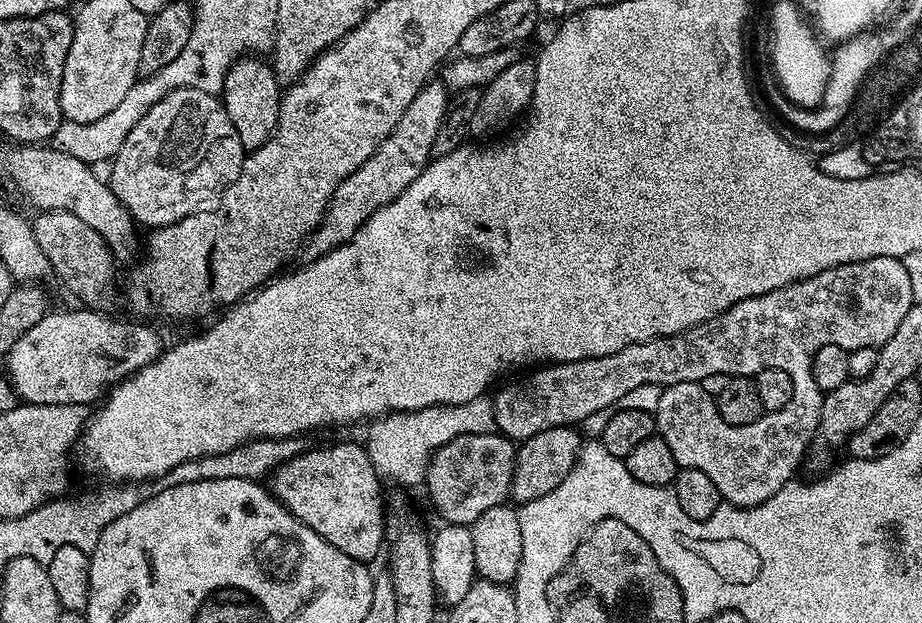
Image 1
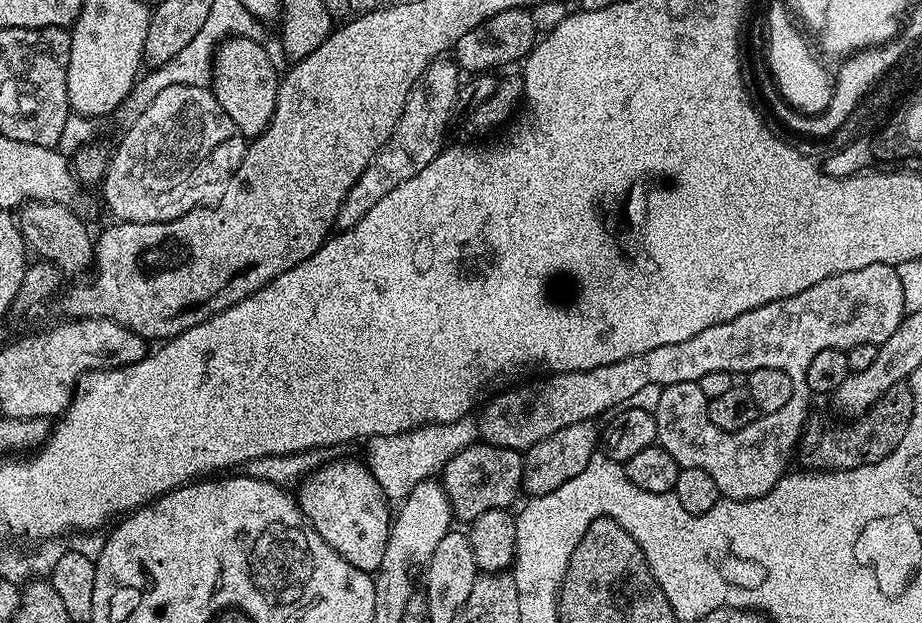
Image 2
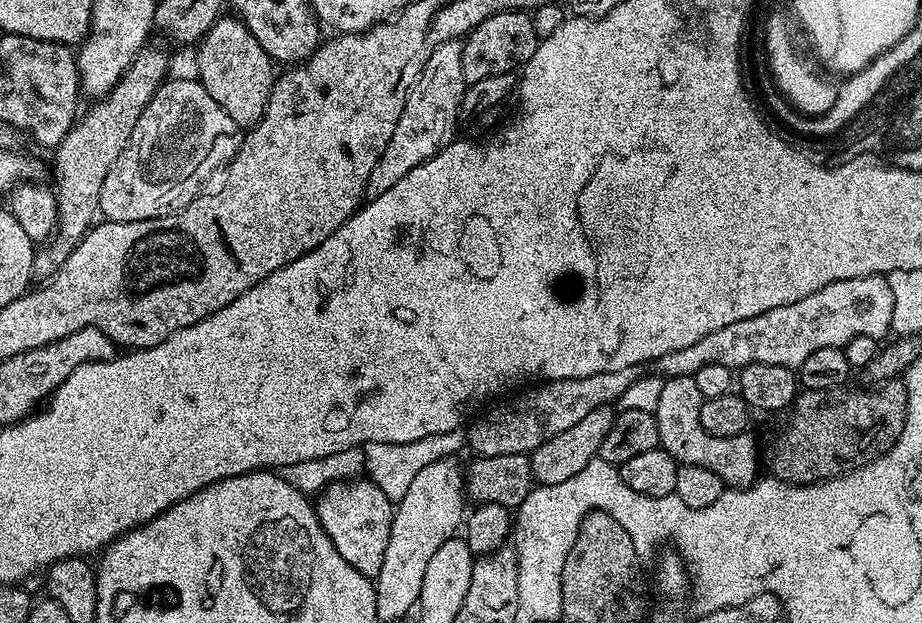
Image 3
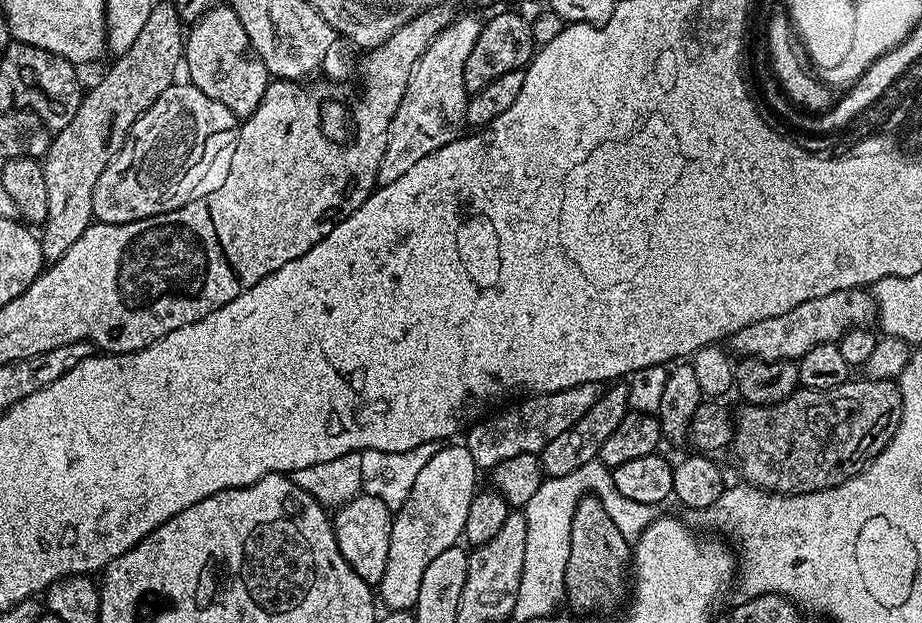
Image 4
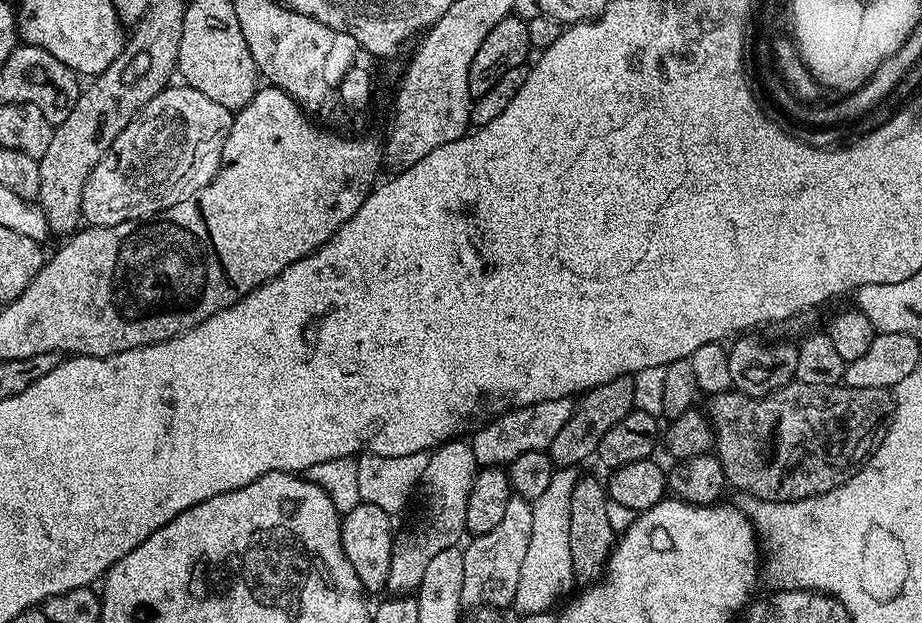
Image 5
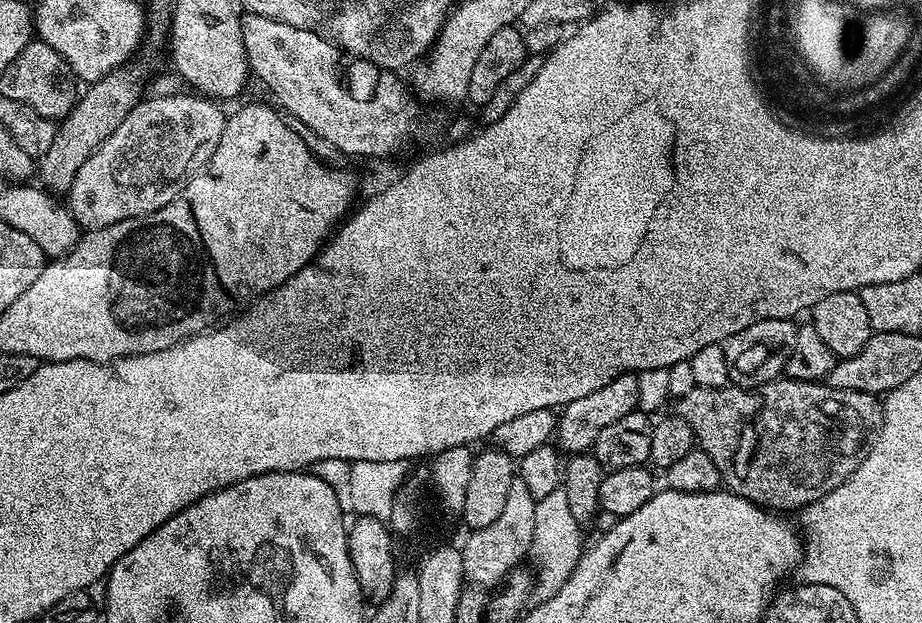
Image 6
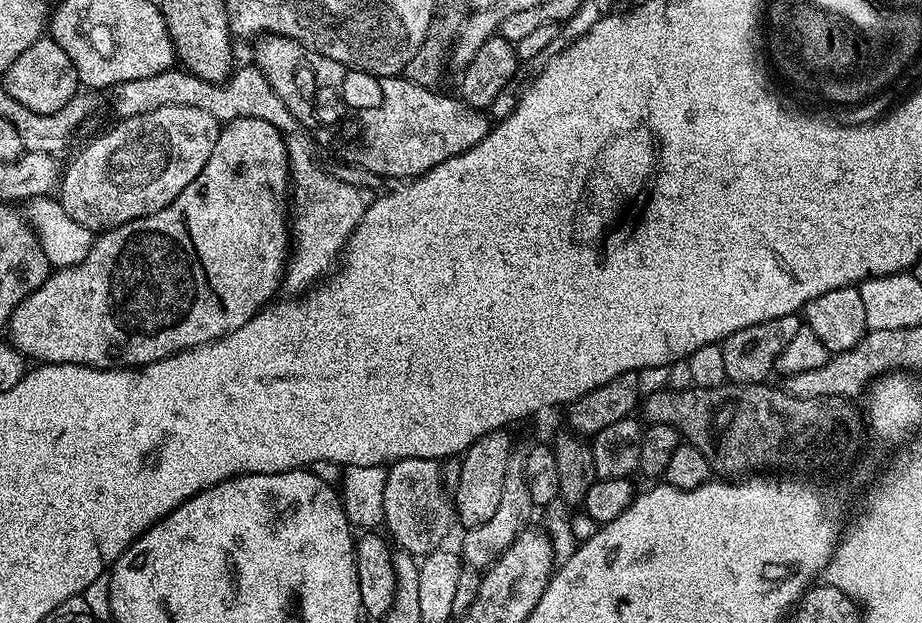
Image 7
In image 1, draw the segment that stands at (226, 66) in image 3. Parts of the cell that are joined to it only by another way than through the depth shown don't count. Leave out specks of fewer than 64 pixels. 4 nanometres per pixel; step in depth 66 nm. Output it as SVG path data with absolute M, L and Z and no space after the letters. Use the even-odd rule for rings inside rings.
M241 58L226 74L222 103L236 131L241 149L255 150L263 146L276 132L282 86L276 81L276 71L271 63L260 58Z

